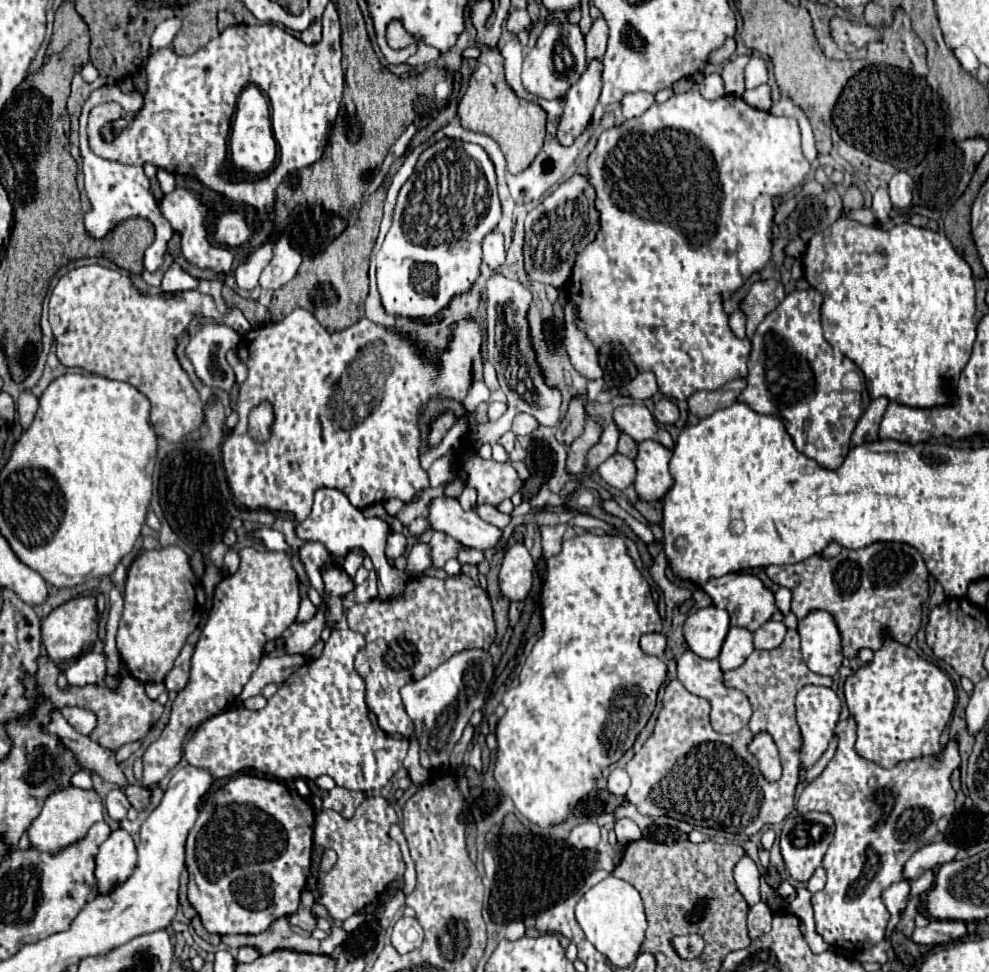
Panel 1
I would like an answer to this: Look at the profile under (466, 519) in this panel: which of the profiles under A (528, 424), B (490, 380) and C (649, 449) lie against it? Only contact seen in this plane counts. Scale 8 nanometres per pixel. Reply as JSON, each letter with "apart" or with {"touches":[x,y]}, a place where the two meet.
{"A":"apart","B":"apart","C":"apart"}

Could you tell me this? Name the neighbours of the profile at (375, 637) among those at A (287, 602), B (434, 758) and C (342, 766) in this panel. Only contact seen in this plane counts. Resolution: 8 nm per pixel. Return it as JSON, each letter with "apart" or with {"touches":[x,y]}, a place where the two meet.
{"A":"apart","B":{"touches":[426,675]},"C":{"touches":[355,666]}}

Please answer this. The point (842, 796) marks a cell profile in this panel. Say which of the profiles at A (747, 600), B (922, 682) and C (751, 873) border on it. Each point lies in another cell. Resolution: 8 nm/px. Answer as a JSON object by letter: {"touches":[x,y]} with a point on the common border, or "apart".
{"A":"apart","B":{"touches":[877,763]},"C":"apart"}

